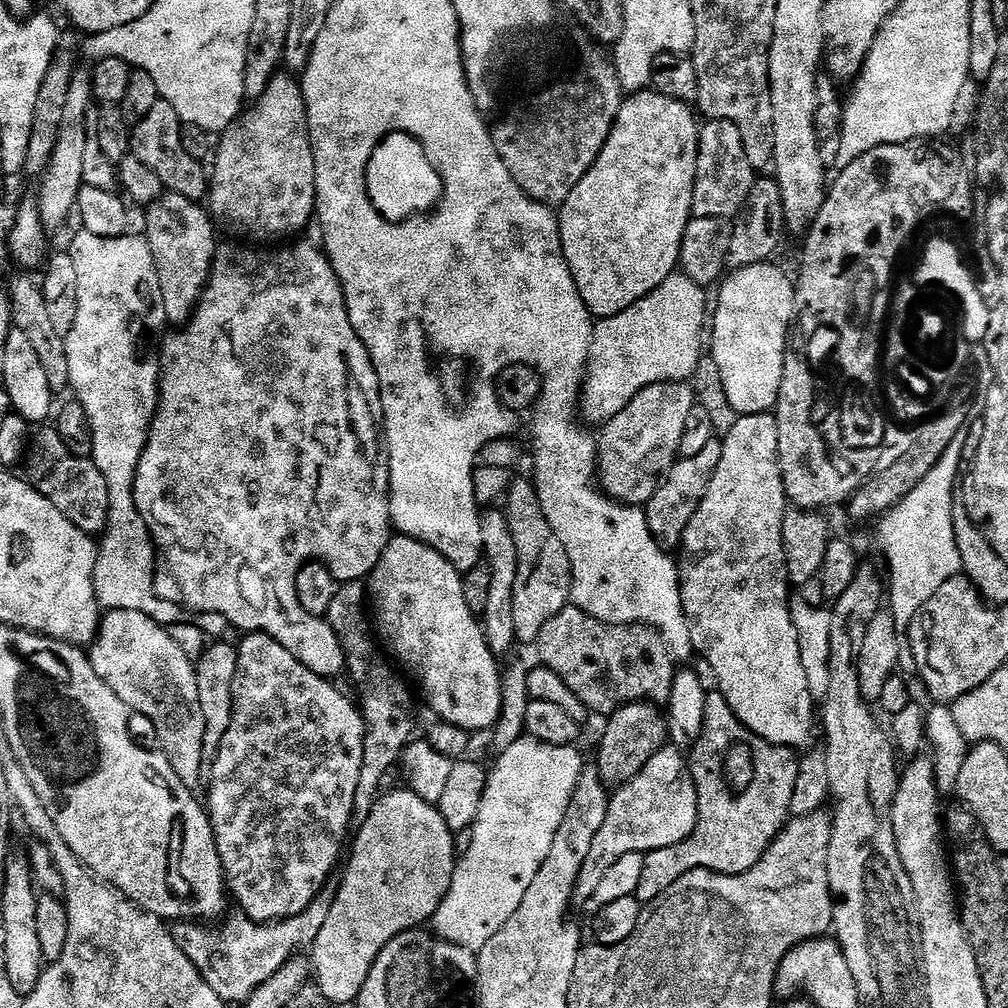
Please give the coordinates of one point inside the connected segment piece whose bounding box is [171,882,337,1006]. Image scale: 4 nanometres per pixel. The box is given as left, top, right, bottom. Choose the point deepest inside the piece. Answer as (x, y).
(236, 957)

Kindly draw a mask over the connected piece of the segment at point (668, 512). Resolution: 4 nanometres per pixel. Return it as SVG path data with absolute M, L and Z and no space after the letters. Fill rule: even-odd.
M713 438L694 457L677 459L676 465L665 476L664 481L658 486L654 498L650 498L646 505L648 525L652 537L659 542L665 550L676 550L681 547L684 531L694 518L706 490L710 486L710 478L714 478L714 470L718 470L718 462L722 459L723 439Z

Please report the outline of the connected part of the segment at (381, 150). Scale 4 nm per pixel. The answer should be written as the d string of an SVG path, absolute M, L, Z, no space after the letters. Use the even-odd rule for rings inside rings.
M393 132L374 150L367 164L367 194L380 216L400 223L414 215L433 211L443 200L444 183L423 143L404 132ZM397 154L400 158L395 164L384 164L380 170L376 169L379 161L390 162Z

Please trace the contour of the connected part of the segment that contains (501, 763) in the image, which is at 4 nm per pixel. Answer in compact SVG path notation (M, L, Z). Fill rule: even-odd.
M525 738L514 742L506 754L495 757L493 764L496 765L488 772L488 785L482 794L482 806L478 806L478 818L467 837L468 849L459 853L450 890L430 921L431 931L439 939L479 954L482 946L514 918L514 910L522 906L522 898L526 898L534 874L542 870L542 862L546 862L546 854L550 854L550 846L554 846L554 834L558 834L558 826L562 826L562 818L566 818L566 806L570 806L580 773L586 767L578 749L576 746L546 746L546 742Z

